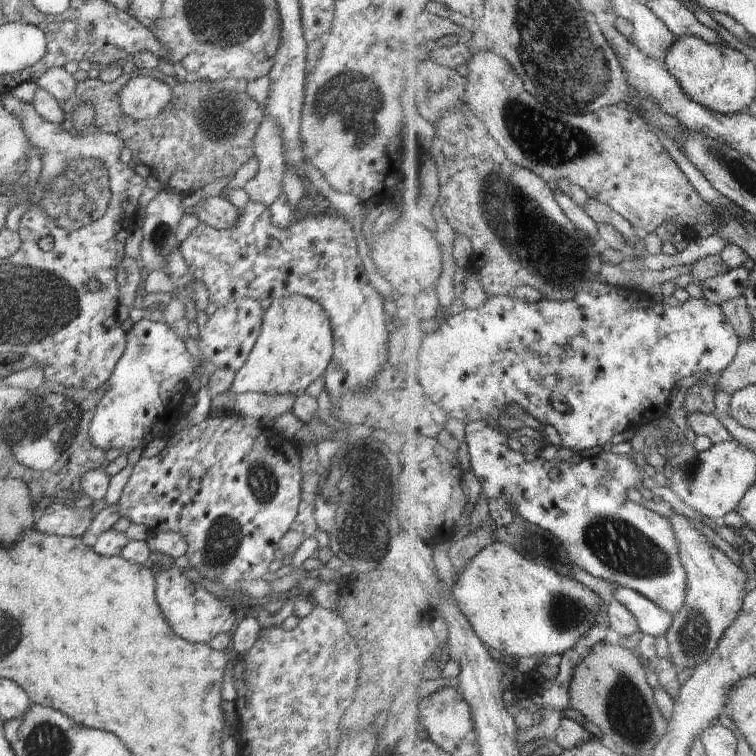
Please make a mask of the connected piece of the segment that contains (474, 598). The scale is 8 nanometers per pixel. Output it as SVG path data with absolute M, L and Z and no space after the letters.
M496 541L474 556L453 583L453 593L478 636L490 647L500 650L507 657L528 656L545 659L552 654L562 655L571 651L588 629L601 621L607 606L602 598L588 585L572 576L562 578L556 570L546 568L536 560L525 557L519 549L508 543Z

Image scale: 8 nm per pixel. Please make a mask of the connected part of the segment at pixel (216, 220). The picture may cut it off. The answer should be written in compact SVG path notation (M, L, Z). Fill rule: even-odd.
M222 196L200 200L195 206L192 215L196 216L201 223L207 224L216 230L228 230L236 226L238 220L238 208L232 206L228 200Z

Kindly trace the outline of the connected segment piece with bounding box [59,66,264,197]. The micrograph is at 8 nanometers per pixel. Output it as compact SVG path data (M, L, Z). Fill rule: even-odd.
M135 66L131 73L122 74L111 83L89 78L78 82L72 98L59 105L64 112L74 114L78 104L90 104L98 130L121 138L124 146L132 151L133 161L148 166L162 189L185 197L218 178L233 177L243 164L254 158L254 135L264 118L264 111L247 93L245 84L243 81L219 83L210 80L178 82L175 78L162 76L159 70ZM138 74L150 75L172 88L172 100L156 118L137 121L121 109L120 90Z

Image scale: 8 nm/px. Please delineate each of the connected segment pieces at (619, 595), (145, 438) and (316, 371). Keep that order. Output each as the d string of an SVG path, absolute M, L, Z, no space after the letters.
M620 585L614 592L614 598L624 603L624 606L636 616L641 630L646 635L667 636L676 616L660 608L658 604L640 594L637 590Z
M141 319L127 333L124 352L106 382L108 388L96 406L89 428L92 444L104 451L118 448L124 455L136 448L143 450L154 438L169 434L169 430L182 418L182 402L189 393L189 382L205 371L203 364L188 352L182 337L168 323Z
M298 294L274 299L264 312L260 336L246 364L235 372L228 392L234 397L247 392L297 396L326 372L333 352L330 320L318 302Z

